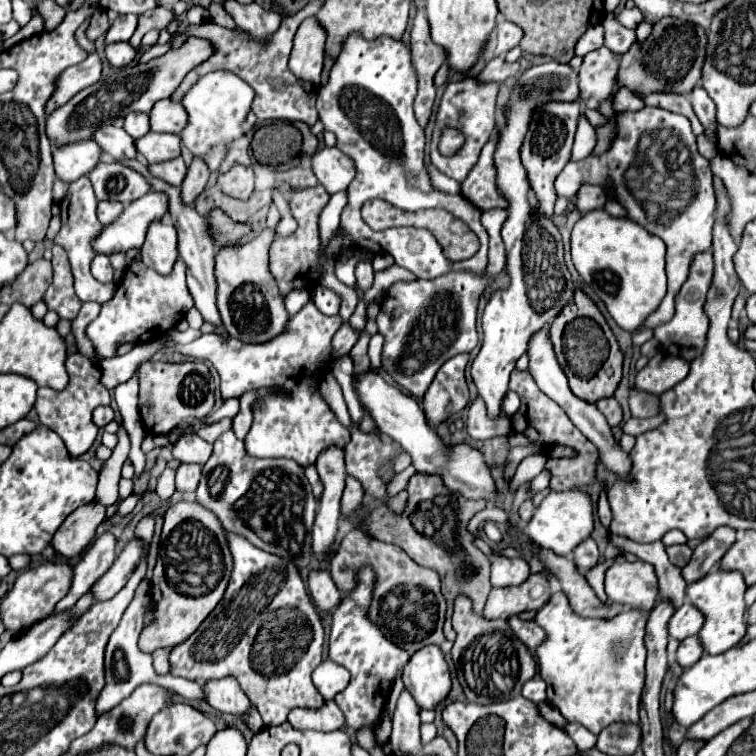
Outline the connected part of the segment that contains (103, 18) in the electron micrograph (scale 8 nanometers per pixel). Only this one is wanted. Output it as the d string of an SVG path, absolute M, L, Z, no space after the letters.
M96 8L94 14L92 14L92 18L90 18L90 26L88 26L88 30L86 30L86 36L88 36L90 40L96 40L96 38L100 38L100 36L106 36L108 28L110 28L110 22L108 22L106 12L104 12L102 8Z

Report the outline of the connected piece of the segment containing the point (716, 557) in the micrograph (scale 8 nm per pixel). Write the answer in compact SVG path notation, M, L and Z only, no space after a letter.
M728 526L718 528L712 536L708 536L706 540L702 540L698 544L690 562L682 568L682 576L688 582L696 582L704 574L708 574L708 570L714 568L714 564L718 564L722 560L722 556L734 544L734 540L736 540L734 528L728 528Z

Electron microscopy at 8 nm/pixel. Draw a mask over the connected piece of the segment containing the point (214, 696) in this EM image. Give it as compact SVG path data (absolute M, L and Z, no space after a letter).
M226 676L222 680L208 680L202 686L202 690L204 690L204 700L212 708L234 716L244 716L244 722L250 730L260 730L264 726L258 710L254 710L254 706L242 692L238 680L234 680L232 676Z

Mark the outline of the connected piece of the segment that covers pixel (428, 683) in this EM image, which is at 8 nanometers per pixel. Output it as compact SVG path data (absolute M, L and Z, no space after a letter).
M428 646L418 650L404 666L402 682L420 710L436 708L450 692L450 672L440 648Z

